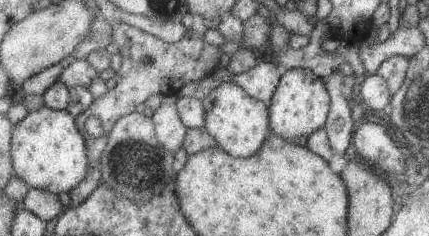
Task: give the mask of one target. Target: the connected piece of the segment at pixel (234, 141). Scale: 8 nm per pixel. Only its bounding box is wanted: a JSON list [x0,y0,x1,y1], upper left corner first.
[203,80,272,158]

